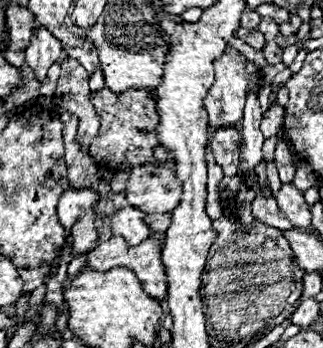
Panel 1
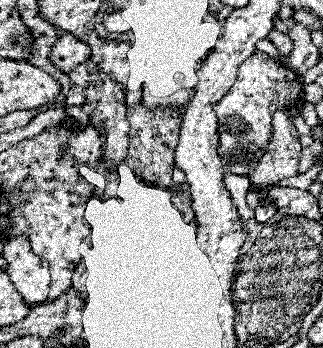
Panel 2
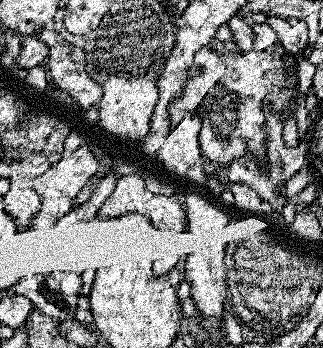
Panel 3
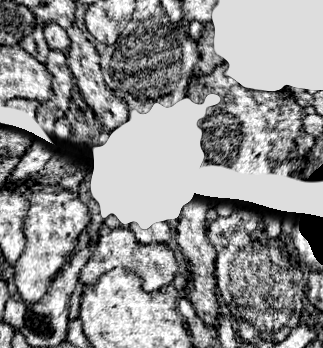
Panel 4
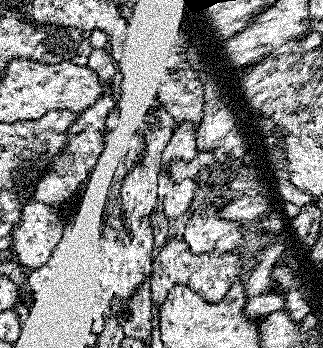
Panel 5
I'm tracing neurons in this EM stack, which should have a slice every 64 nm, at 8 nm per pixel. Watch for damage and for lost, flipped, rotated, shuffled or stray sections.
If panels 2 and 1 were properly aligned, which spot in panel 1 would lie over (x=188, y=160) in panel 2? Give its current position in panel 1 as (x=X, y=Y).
(x=176, y=142)

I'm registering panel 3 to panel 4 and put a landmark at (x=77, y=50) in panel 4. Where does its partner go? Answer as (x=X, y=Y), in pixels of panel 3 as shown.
(x=57, y=52)

